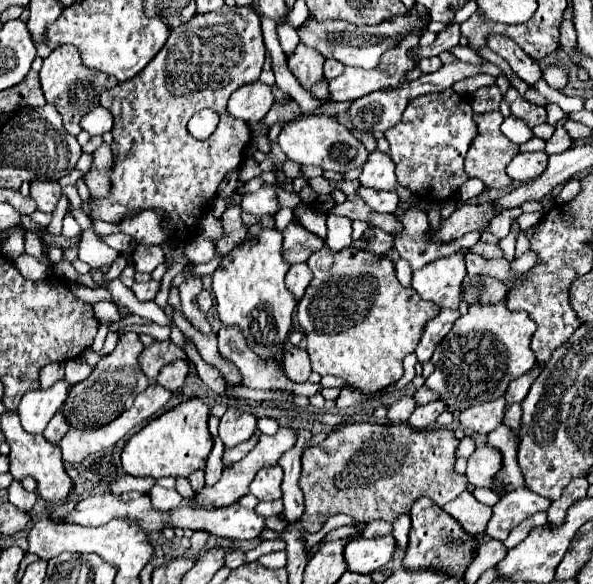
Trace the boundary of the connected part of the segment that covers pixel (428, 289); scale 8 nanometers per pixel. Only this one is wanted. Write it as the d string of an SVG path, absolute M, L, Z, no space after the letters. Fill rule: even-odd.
M457 252L447 258L433 260L413 272L411 286L423 300L455 310L459 306L459 286L465 274L465 256Z

